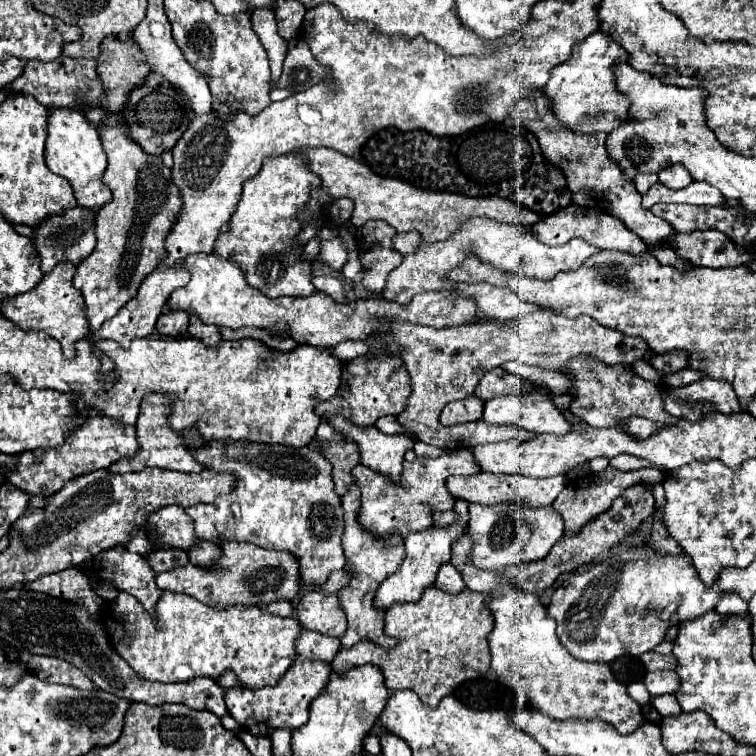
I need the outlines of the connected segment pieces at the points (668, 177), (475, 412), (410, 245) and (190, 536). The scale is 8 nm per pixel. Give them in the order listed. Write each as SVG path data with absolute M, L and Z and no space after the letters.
M676 164L676 166L670 166L668 170L660 170L658 180L660 180L664 186L682 190L682 188L686 188L686 186L692 182L692 176L688 174L688 170L684 170L684 166Z
M468 396L464 400L456 400L456 402L446 404L440 414L440 422L444 426L474 422L474 420L482 418L482 410L484 410L484 402L478 396Z
M416 230L410 232L398 232L392 238L392 248L398 250L400 254L410 254L412 250L416 250L416 246L420 244L420 234Z
M176 504L164 506L148 514L146 532L154 544L166 548L180 548L186 552L200 542L200 538L194 532L194 522L188 518L184 508Z

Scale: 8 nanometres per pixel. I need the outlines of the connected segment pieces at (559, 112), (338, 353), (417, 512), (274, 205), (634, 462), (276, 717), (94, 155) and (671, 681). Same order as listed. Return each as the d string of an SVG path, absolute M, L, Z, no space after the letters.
M594 32L584 42L578 42L572 48L572 56L568 62L562 62L550 70L550 80L542 88L544 96L550 100L550 110L556 120L578 134L594 134L606 132L610 134L618 124L622 124L628 116L628 100L616 92L614 76L610 66L618 60L626 60L628 56L612 36Z
M346 341L344 344L332 346L332 348L328 348L328 350L332 350L332 354L334 354L336 358L340 358L342 364L346 364L346 362L350 362L350 360L362 356L364 350L370 350L370 344L364 341Z
M460 448L456 450L456 454L444 454L444 458L436 460L416 458L414 462L404 462L400 484L392 484L386 476L358 464L352 470L354 482L358 484L362 494L358 522L362 528L366 528L366 532L382 540L390 538L392 534L398 534L404 540L408 532L428 530L432 526L432 508L450 510L454 506L454 498L446 490L446 478L452 474L468 476L476 472L480 472L480 468L476 466L476 460L472 458L472 452L468 448Z
M286 154L268 158L262 170L244 182L240 202L230 218L230 228L216 240L216 254L234 262L244 272L246 282L270 298L310 296L314 292L310 262L300 258L302 248L290 246L290 240L300 230L296 214L304 202L308 202L310 188L318 184L320 178L308 172L298 156Z
M622 454L618 458L610 460L610 466L614 466L616 470L636 470L636 468L644 468L644 466L652 466L648 462L642 462L642 458L632 458L630 454Z
M302 630L300 638L296 640L296 652L298 658L292 664L292 668L284 674L284 678L276 686L266 686L266 688L226 688L224 690L224 700L228 714L250 734L254 736L270 736L278 728L288 728L288 726L304 726L308 722L308 710L310 704L324 686L328 684L328 678L332 674L330 660L340 648L338 638L330 638L312 630Z
M54 110L48 118L48 138L46 138L46 164L48 168L64 176L72 190L74 198L80 206L86 208L102 208L112 200L108 186L102 182L102 174L106 170L106 154L102 150L98 130L86 120L86 116L78 110Z
M664 670L664 672L648 672L644 678L642 678L644 686L648 688L648 692L652 696L660 696L660 694L672 694L676 688L678 688L678 676L676 672L672 670Z

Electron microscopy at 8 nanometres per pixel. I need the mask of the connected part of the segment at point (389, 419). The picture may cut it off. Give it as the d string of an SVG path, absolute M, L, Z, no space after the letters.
M384 416L384 418L380 418L380 420L376 422L376 428L378 428L380 432L384 432L384 434L404 432L404 430L398 426L398 422L396 422L396 418L394 418L394 416Z

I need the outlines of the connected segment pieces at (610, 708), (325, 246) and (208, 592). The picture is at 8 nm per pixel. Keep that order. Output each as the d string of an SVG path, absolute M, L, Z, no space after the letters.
M464 528L462 536L452 544L452 560L450 564L462 574L466 586L472 592L480 592L490 596L488 600L488 610L494 616L494 630L488 634L488 644L490 644L490 654L492 654L492 664L490 668L496 672L498 680L506 686L512 686L516 692L524 692L526 698L530 700L530 706L540 710L542 714L548 714L552 718L558 720L566 720L566 718L598 718L604 720L608 724L612 724L620 734L630 734L632 730L636 730L636 726L640 726L644 722L642 714L640 714L640 706L626 694L626 686L620 684L612 672L608 664L600 664L600 662L582 662L576 660L558 640L556 636L556 620L548 618L546 608L540 604L536 594L528 594L522 588L518 588L512 580L508 582L508 578L504 578L498 570L480 570L476 566L472 566L472 562L468 562L468 552L472 550L472 538L468 534L468 530Z
M340 236L332 238L332 240L322 240L320 242L320 254L318 258L332 270L340 272L342 266L348 262L348 250L344 248L344 242Z
M224 542L222 558L214 568L182 566L178 570L156 574L156 584L160 590L182 592L198 598L204 604L244 604L244 606L264 606L276 598L292 600L300 590L300 562L290 552L268 552L260 546L248 542Z

